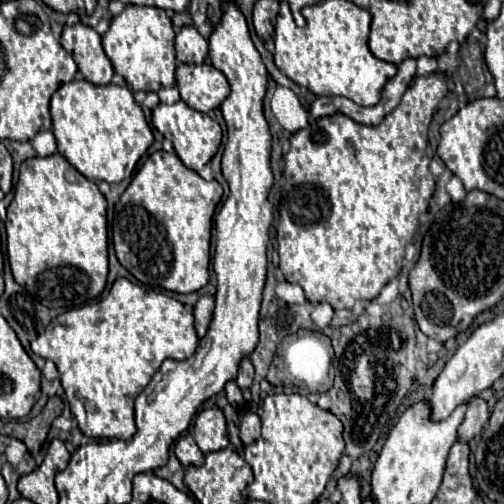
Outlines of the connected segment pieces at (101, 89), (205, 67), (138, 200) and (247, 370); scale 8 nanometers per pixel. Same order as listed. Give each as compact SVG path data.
M73 80L69 84L63 84L51 98L51 118L59 154L93 182L105 180L109 184L115 184L129 178L135 172L139 158L153 144L153 132L143 116L143 110L135 104L133 92L127 86L95 86L87 80Z
M179 64L177 66L177 88L181 100L199 112L217 108L229 94L229 84L223 72L211 64Z
M153 152L115 204L111 222L117 260L149 288L189 294L209 282L213 214L223 196L219 182L203 180L177 154Z
M243 356L243 360L241 360L241 366L239 366L237 384L239 384L241 388L249 388L249 386L251 386L251 380L253 380L253 364L251 364L249 356Z

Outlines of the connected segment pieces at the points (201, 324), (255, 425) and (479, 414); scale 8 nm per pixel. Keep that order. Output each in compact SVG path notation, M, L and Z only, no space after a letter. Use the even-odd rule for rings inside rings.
M201 296L199 302L193 306L193 316L195 316L195 330L197 336L203 338L209 322L211 322L211 314L213 314L213 306L215 306L215 298L213 296Z
M245 414L241 418L241 424L239 424L239 438L241 438L243 446L253 444L259 438L259 430L261 430L259 416L257 414Z
M475 398L469 402L467 412L465 412L465 420L459 426L459 442L471 442L475 438L475 434L479 434L485 426L485 422L489 420L489 410L487 410L487 402L483 398Z

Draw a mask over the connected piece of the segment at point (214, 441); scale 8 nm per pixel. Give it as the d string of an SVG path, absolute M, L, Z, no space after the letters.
M209 408L209 410L199 412L193 426L193 438L203 454L227 448L229 438L227 438L223 412L219 408Z

